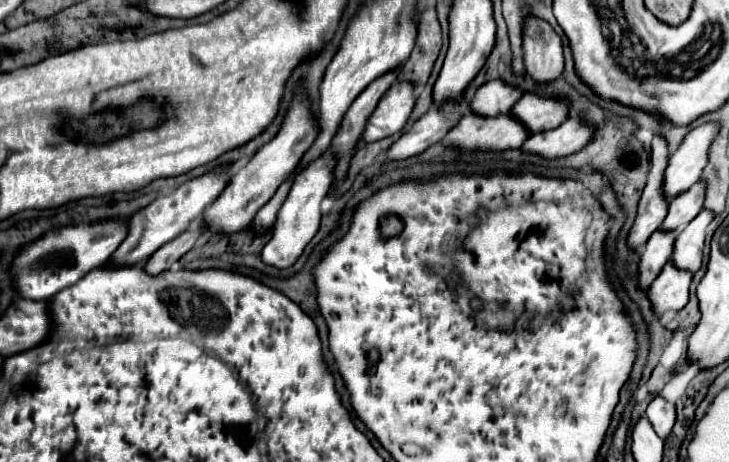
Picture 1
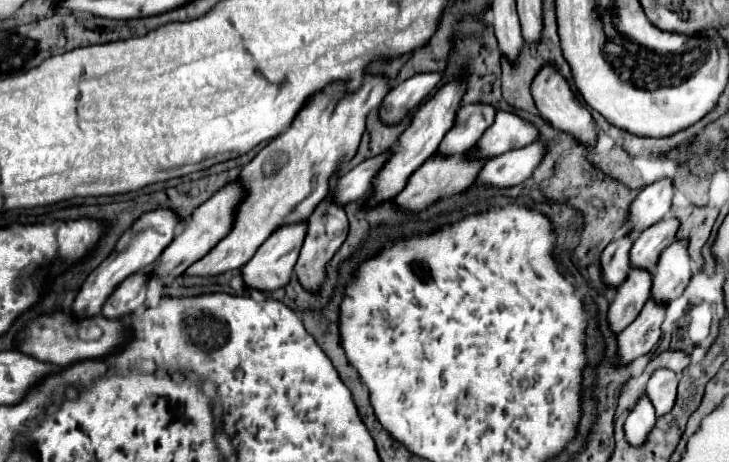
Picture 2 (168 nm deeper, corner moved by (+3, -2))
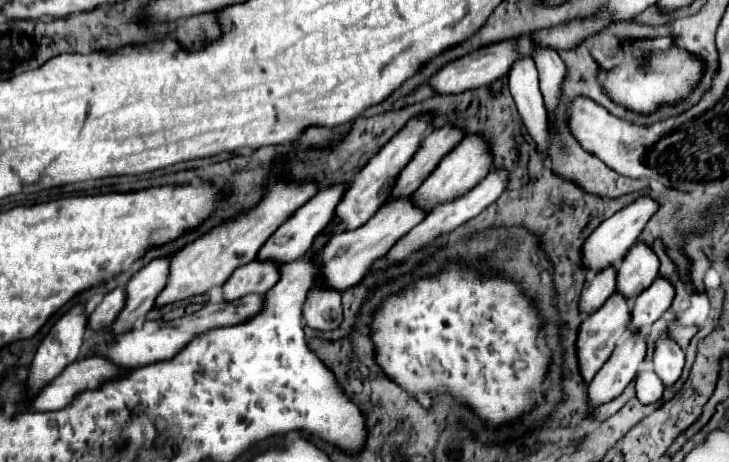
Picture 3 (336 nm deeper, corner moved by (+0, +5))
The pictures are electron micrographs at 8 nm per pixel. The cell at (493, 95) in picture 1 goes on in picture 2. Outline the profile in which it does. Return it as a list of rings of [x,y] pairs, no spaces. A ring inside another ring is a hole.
[[[472,103],[460,107],[456,113],[456,123],[446,133],[440,149],[444,149],[444,153],[462,153],[464,149],[474,147],[484,131],[494,123],[494,115],[496,109],[488,103]]]

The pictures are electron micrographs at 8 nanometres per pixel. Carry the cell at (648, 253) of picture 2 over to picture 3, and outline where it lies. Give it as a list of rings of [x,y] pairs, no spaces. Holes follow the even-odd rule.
[[[635,244],[617,268],[615,294],[633,300],[639,296],[659,274],[659,258],[645,244]]]

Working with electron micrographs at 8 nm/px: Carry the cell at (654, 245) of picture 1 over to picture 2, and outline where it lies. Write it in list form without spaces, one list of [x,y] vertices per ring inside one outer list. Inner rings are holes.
[[[632,267],[626,281],[616,289],[616,297],[608,311],[608,321],[614,333],[620,333],[624,327],[628,327],[644,307],[644,301],[648,301],[652,289],[652,275],[646,269]]]

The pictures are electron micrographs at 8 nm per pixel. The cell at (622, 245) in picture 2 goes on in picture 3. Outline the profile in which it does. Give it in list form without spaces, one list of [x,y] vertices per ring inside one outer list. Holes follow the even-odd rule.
[[[613,266],[595,274],[595,278],[591,278],[589,284],[581,292],[581,298],[579,298],[581,316],[589,316],[589,314],[597,312],[605,304],[605,300],[613,294],[613,286],[615,286],[615,268]]]

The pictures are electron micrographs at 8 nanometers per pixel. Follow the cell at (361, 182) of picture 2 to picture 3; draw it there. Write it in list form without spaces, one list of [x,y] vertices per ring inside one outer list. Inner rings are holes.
[[[335,184],[335,186],[329,186],[321,192],[317,192],[311,200],[305,202],[305,206],[301,206],[299,210],[293,212],[293,216],[289,216],[273,234],[271,238],[265,242],[265,246],[257,252],[257,260],[259,262],[277,262],[279,266],[283,264],[289,264],[293,260],[299,260],[315,242],[317,234],[329,224],[329,220],[333,218],[333,212],[335,212],[335,206],[339,202],[339,198],[343,196],[345,192],[345,186],[343,184]]]

